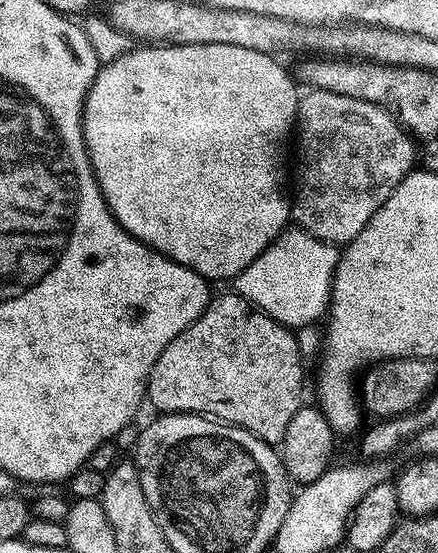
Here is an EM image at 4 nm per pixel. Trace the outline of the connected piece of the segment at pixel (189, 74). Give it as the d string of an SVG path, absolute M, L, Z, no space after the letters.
M196 43L195 45L151 45L137 51L132 50L126 56L121 56L113 64L102 66L97 72L92 89L85 102L85 144L89 150L89 160L93 166L95 177L101 186L105 200L111 209L117 223L123 225L123 229L127 229L127 233L131 233L140 243L145 243L151 249L155 249L159 254L166 255L171 261L175 261L179 265L183 265L187 269L191 269L195 273L199 273L204 279L216 281L216 279L226 279L232 281L237 278L239 273L243 273L243 269L247 269L247 265L251 265L251 261L255 261L255 257L259 257L259 253L263 253L263 249L267 249L267 245L271 245L286 230L291 223L291 187L285 184L285 158L288 157L289 151L291 155L291 136L295 131L297 121L297 109L299 106L299 90L293 84L293 79L276 63L272 54L256 51L255 49L243 49L243 45L215 45L214 43Z

